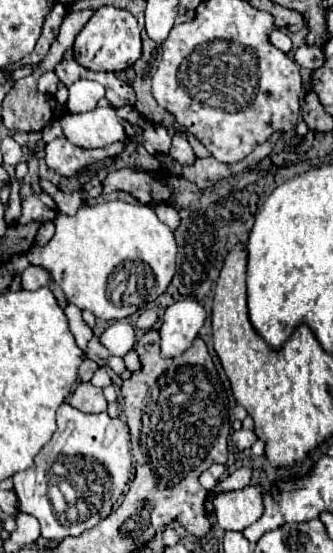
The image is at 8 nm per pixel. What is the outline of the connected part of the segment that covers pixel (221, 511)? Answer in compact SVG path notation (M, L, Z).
M245 487L239 491L213 493L211 503L219 527L225 531L243 531L263 513L261 487Z

